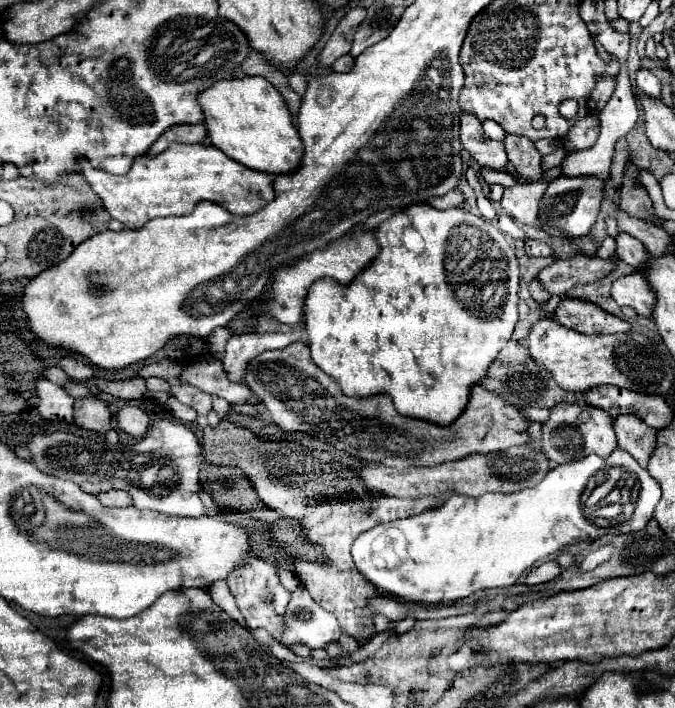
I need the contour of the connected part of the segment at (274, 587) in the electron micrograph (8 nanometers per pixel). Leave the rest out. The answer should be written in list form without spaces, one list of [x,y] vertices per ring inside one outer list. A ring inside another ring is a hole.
[[[250,555],[244,559],[242,565],[238,565],[226,579],[232,595],[236,597],[236,603],[246,619],[248,629],[256,629],[256,627],[264,627],[274,639],[280,639],[280,617],[284,615],[284,609],[290,601],[290,593],[282,587],[280,579],[278,579],[278,571],[272,563]]]

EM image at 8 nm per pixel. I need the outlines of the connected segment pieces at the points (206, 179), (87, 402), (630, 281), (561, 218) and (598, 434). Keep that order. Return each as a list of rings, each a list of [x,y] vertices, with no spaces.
[[[174,143],[160,155],[138,155],[126,175],[112,175],[94,169],[86,157],[78,157],[82,177],[102,199],[104,209],[126,227],[142,227],[154,217],[188,215],[202,199],[220,203],[236,215],[250,215],[274,199],[274,177],[264,171],[254,171],[226,157],[214,145],[204,143]]]
[[[91,396],[74,401],[74,421],[90,431],[108,431],[110,429],[110,411],[108,405]]]
[[[640,273],[622,275],[612,283],[612,299],[618,305],[628,305],[638,311],[638,315],[650,317],[654,305],[654,293],[650,291],[646,279]]]
[[[556,177],[548,183],[546,193],[540,199],[540,215],[538,223],[548,225],[554,229],[560,229],[562,233],[570,237],[584,237],[592,229],[598,211],[600,211],[600,201],[602,201],[602,189],[604,183],[598,181],[596,177],[582,177],[582,179],[570,179],[570,177]]]
[[[560,403],[550,409],[550,417],[542,423],[542,453],[556,465],[578,461],[588,455],[608,457],[616,449],[616,435],[612,429],[612,417],[594,405],[586,403]]]

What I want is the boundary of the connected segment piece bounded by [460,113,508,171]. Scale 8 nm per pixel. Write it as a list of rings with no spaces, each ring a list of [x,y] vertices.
[[[462,113],[460,127],[462,127],[460,141],[462,141],[464,149],[468,149],[472,153],[472,157],[478,161],[480,167],[494,169],[494,171],[506,171],[508,155],[506,155],[504,143],[484,137],[482,123],[476,117],[470,117],[466,113]]]

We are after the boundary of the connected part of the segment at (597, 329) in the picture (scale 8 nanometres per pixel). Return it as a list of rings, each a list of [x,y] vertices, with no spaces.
[[[564,295],[560,299],[554,311],[554,319],[560,325],[580,333],[620,333],[630,329],[626,321],[606,313],[598,305],[570,295]]]

